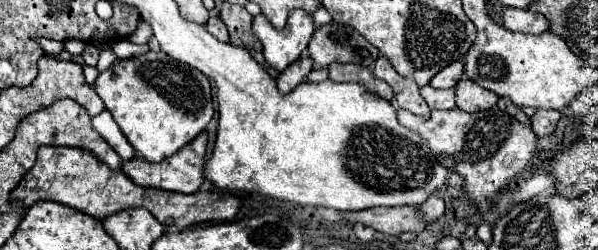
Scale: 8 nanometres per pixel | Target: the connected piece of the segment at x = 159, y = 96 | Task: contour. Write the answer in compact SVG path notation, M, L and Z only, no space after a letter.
M148 51L132 59L114 61L98 75L94 89L120 125L136 155L150 163L174 155L202 133L214 115L208 77L162 51Z

